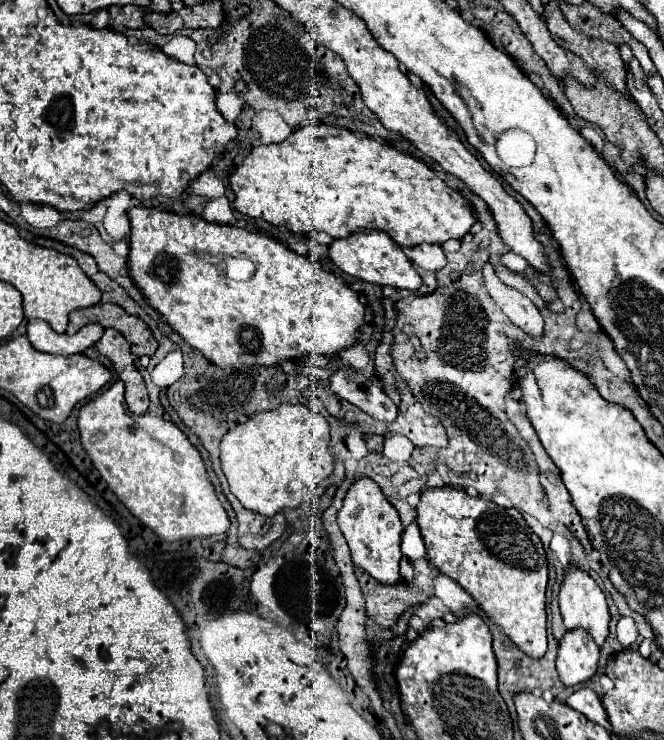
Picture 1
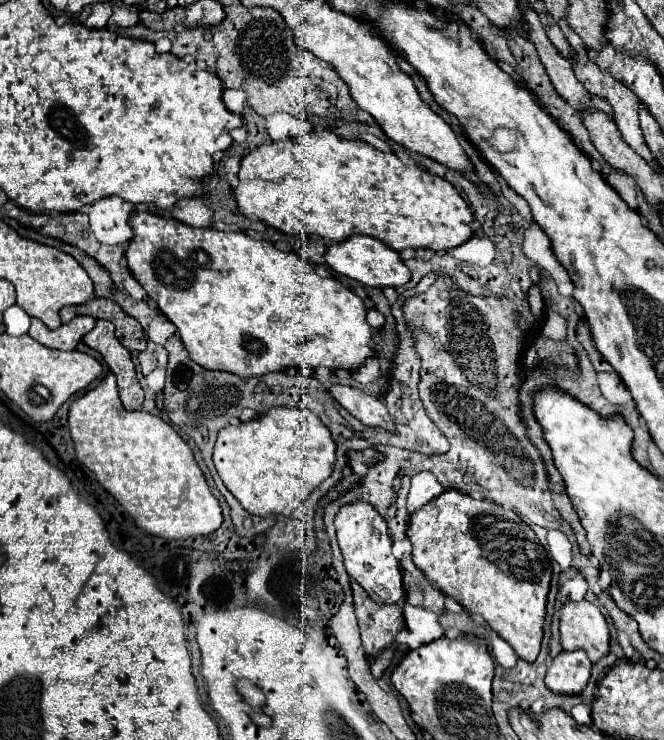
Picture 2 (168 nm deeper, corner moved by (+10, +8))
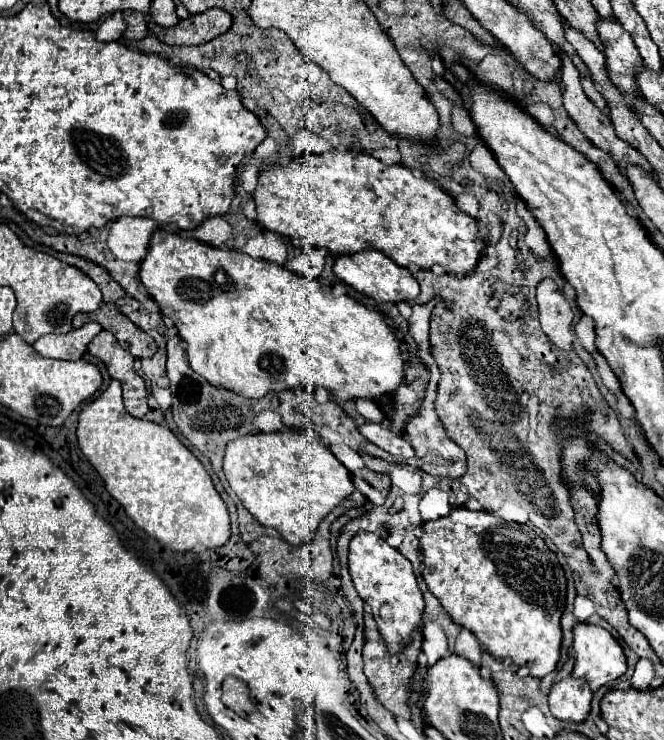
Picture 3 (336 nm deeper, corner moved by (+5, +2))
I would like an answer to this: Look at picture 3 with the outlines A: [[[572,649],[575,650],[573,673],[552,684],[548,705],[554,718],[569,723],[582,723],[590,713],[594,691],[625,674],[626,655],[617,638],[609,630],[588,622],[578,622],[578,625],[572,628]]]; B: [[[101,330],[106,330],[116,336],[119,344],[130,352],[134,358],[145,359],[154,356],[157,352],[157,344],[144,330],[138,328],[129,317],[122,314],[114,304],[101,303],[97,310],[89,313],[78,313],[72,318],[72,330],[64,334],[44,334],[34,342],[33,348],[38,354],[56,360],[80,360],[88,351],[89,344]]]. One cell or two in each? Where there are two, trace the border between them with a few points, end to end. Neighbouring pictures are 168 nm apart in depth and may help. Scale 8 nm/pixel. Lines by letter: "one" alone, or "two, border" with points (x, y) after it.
A: two, border (573, 673), (574, 676), (580, 677), (593, 691)
B: two, border (72, 329), (88, 321), (96, 321), (103, 329)

